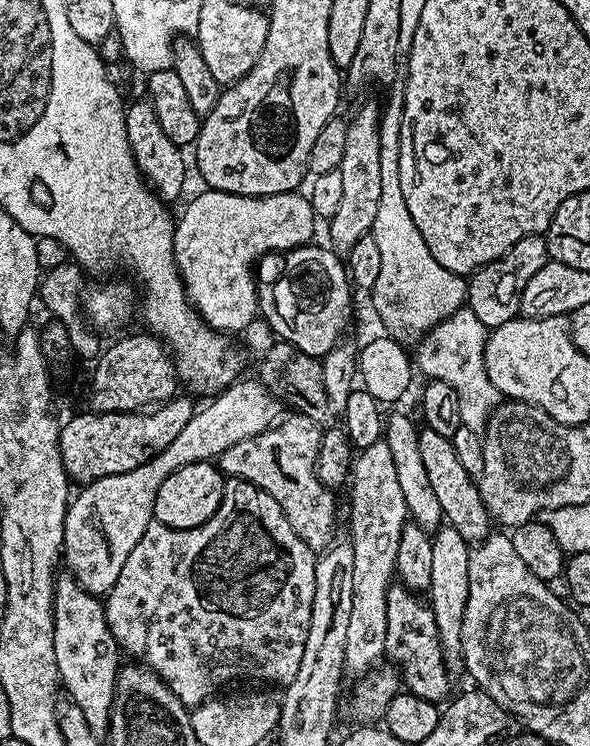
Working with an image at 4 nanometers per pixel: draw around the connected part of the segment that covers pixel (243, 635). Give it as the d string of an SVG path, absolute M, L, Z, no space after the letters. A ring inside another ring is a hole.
M225 479L222 502L218 510L202 526L193 528L171 528L165 524L150 523L146 526L146 534L138 538L138 546L130 550L126 558L126 566L122 566L122 574L118 574L118 582L108 592L103 601L104 613L108 619L110 630L114 634L116 643L120 645L125 653L137 656L143 667L157 672L174 690L174 694L190 710L206 703L217 695L219 688L232 684L235 680L261 680L261 685L280 684L286 686L294 682L294 674L298 674L298 666L302 666L302 652L306 650L306 634L310 626L310 610L314 602L314 574L316 573L316 562L318 556L313 552L298 534L294 534L294 526L282 514L282 506L266 490L254 486L248 480Z

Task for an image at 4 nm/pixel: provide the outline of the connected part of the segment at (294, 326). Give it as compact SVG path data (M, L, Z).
M316 242L306 243L300 248L283 253L284 265L280 268L280 277L269 288L259 289L259 311L283 343L293 344L306 354L322 358L330 350L334 350L336 344L345 339L344 331L352 320L354 288L349 281L345 261L331 247L319 248L317 244Z

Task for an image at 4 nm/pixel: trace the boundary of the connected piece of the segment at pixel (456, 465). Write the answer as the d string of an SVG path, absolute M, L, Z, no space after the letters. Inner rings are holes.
M424 426L420 428L418 438L418 451L422 454L422 462L426 466L426 475L430 477L430 486L434 486L434 495L438 497L444 511L443 519L451 525L454 530L469 542L479 542L489 535L490 517L486 506L482 502L480 485L470 474L466 474L466 469L462 467L462 462L458 462L452 445L451 436L437 434Z

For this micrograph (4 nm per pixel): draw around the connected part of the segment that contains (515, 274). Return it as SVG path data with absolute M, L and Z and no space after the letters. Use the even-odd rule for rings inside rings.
M543 235L522 238L517 244L510 246L510 250L506 250L506 254L502 254L494 262L483 264L478 271L467 277L468 299L466 307L472 310L475 317L484 323L489 330L517 319L520 316L522 290L526 290L526 282L530 282L530 278L534 278L534 274L538 274L538 270L542 270L542 266L546 266L549 259L548 241Z

